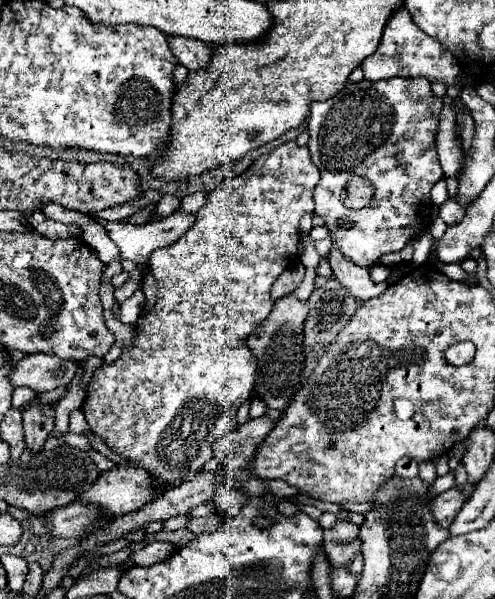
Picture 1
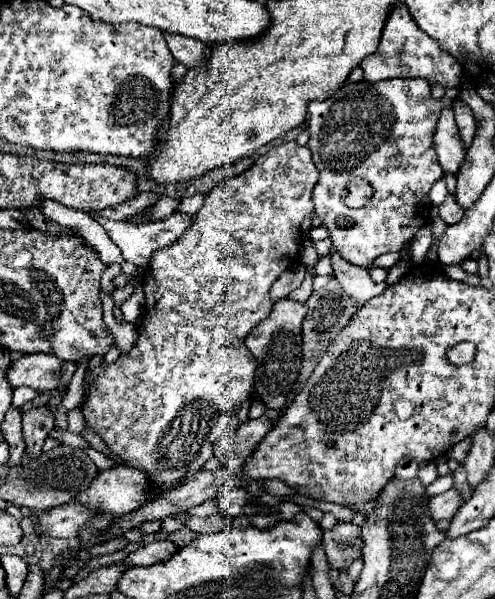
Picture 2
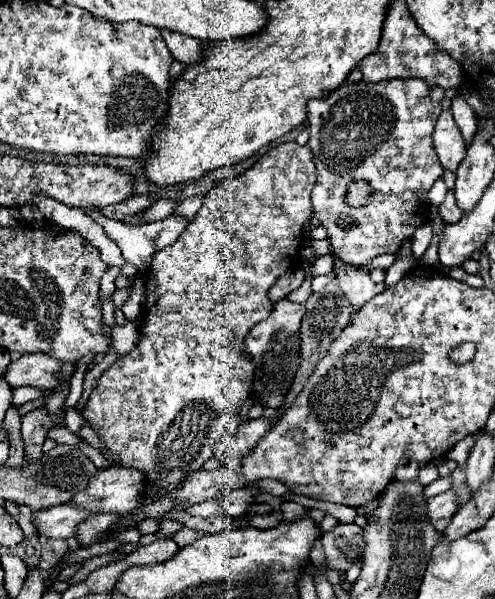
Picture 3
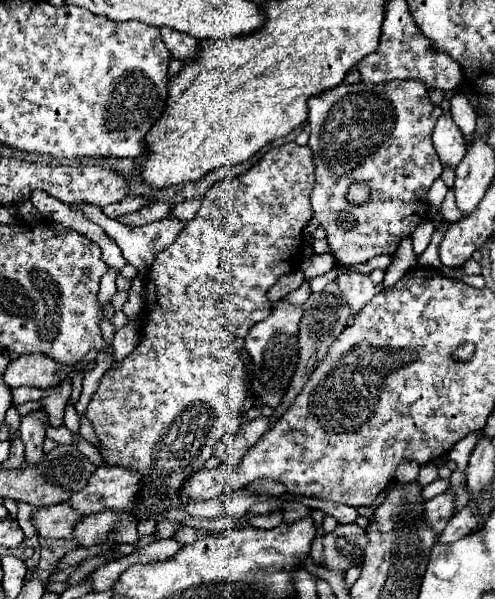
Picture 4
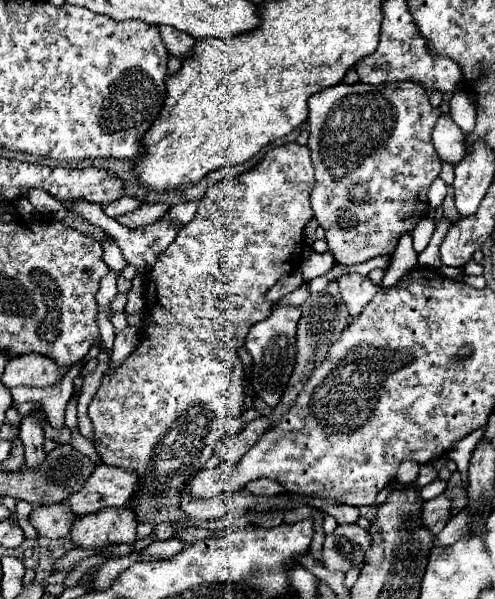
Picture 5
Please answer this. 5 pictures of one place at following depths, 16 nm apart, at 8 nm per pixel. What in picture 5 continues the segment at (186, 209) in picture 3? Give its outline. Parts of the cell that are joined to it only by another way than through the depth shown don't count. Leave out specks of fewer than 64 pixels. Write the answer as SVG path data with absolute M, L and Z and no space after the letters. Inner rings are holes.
M194 200L194 202L182 202L182 204L176 204L174 208L170 208L170 212L164 218L166 220L176 220L180 224L188 224L194 218L196 210L198 210L198 200Z

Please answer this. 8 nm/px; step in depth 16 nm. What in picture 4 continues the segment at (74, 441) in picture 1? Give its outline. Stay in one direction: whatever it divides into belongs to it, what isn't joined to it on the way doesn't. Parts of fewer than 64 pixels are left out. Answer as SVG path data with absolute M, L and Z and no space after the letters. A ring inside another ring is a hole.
M62 426L59 429L48 427L46 437L56 441L58 444L73 445L74 443L73 433L66 426Z

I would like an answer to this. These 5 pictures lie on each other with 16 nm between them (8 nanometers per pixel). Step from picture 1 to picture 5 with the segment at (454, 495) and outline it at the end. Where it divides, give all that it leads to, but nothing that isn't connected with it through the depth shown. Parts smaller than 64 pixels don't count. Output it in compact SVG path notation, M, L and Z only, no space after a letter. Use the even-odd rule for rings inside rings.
M440 494L424 504L422 510L422 524L426 524L434 534L438 534L452 516L452 498Z

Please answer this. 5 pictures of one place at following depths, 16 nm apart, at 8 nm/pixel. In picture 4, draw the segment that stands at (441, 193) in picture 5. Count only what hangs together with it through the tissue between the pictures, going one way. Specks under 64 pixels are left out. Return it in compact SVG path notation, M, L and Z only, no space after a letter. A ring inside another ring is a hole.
M438 178L438 180L432 184L432 188L428 190L428 200L430 200L430 204L432 204L432 206L440 206L440 204L444 202L446 192L448 192L448 188L446 188L444 180Z

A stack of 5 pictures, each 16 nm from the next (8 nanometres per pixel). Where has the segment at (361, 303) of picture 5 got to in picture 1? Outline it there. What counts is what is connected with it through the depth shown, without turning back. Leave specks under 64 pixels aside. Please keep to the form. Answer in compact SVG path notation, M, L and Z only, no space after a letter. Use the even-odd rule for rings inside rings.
M332 240L332 246L330 246L328 260L330 260L330 268L334 272L334 278L338 278L338 282L362 302L366 302L368 298L374 298L376 294L382 294L388 288L386 282L374 284L370 280L368 268L360 268L356 264L352 264L350 260L344 260L344 256L340 256L334 240Z

